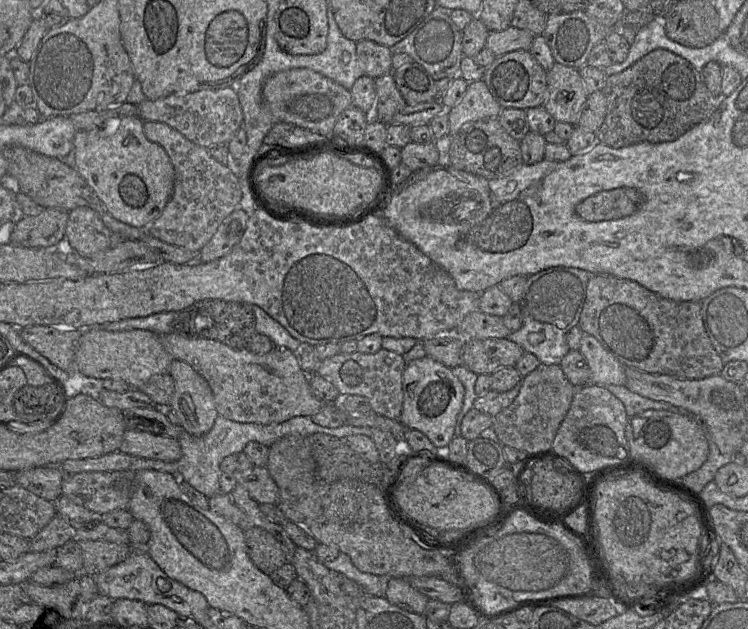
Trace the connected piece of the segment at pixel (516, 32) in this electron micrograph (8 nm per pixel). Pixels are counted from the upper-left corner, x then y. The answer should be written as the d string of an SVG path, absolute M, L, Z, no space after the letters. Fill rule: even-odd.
M510 26L505 30L489 32L486 48L491 50L496 56L516 50L529 50L534 37L527 30Z

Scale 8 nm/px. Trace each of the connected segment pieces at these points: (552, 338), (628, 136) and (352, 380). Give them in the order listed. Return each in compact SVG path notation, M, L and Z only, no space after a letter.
M556 266L556 267L549 267L545 270L542 270L536 274L529 276L526 287L525 287L525 291L524 291L524 297L522 298L520 303L515 303L515 304L521 305L522 327L517 331L511 332L507 336L507 339L518 344L524 350L524 352L529 352L529 353L532 353L533 355L535 355L537 357L537 359L540 361L540 363L559 365L561 363L563 357L570 351L570 348L566 342L566 335L570 331L570 329L572 329L574 326L579 326L578 323L579 323L581 311L583 309L583 305L584 305L585 297L586 297L586 287L587 287L587 284L588 284L590 278L593 275L596 275L596 274L593 274L591 272L588 272L588 271L580 269L580 268Z
M662 48L652 50L627 69L607 76L602 91L607 99L607 110L596 136L600 143L613 148L676 140L710 118L725 98L722 94L715 96L708 90L702 70Z
M380 349L374 354L353 352L339 353L320 362L317 375L329 380L338 390L341 398L348 395L365 397L378 415L392 420L399 420L403 405L402 378L406 363L395 352Z

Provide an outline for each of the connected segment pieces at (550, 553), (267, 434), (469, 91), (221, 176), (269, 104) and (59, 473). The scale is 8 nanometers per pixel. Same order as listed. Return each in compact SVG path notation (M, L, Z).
M538 533L504 536L485 546L475 565L487 580L511 591L541 591L557 584L568 572L568 554L553 538Z
M218 416L212 429L205 435L196 437L183 432L179 436L177 440L180 444L182 455L176 462L178 465L177 476L181 481L188 483L209 499L221 493L219 486L220 476L222 474L220 469L221 462L228 456L238 455L244 452L244 448L248 443L258 442L266 447L270 447L276 441L287 435L298 434L308 437L318 433L330 436L343 434L366 435L372 439L372 428L354 427L350 425L342 425L338 428L327 428L315 424L312 417L309 416L297 416L284 423L271 425L239 423Z
M483 80L468 83L462 100L447 109L449 135L454 135L464 124L483 118L498 118L501 105L490 93Z
M144 121L143 131L149 141L164 148L175 173L171 198L146 231L167 244L200 251L221 222L240 207L246 191L245 180L238 178L230 167L215 160L206 147L195 144L165 123Z
M292 68L269 77L262 88L263 103L276 122L284 122L310 130L322 136L332 136L334 125L347 108L353 106L350 90L332 79L308 68Z
M59 466L34 467L14 473L18 485L45 500L56 502L62 496L66 474Z

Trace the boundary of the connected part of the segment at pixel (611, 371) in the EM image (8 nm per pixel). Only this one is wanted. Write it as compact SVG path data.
M590 334L583 335L580 352L586 358L590 369L589 384L625 386L626 367L607 351L594 336Z

